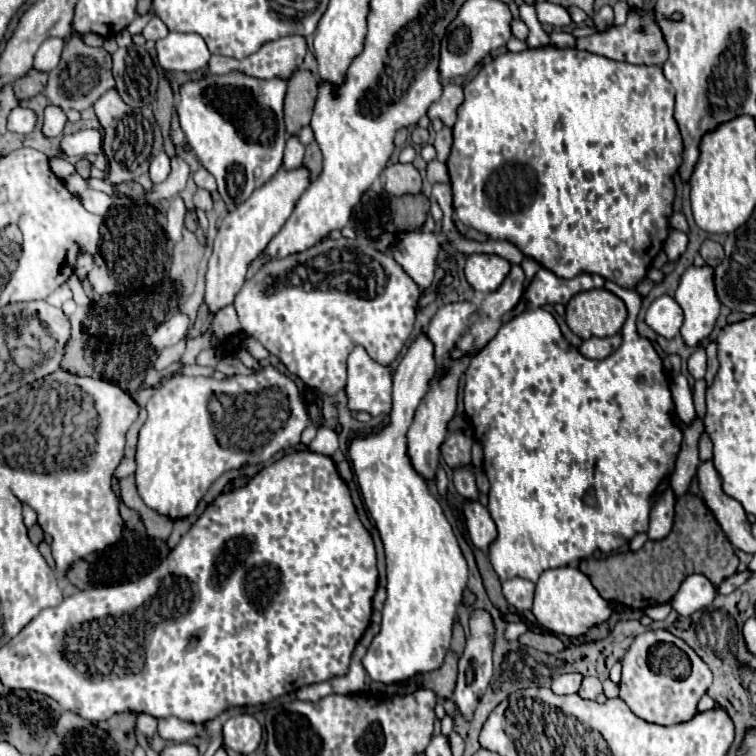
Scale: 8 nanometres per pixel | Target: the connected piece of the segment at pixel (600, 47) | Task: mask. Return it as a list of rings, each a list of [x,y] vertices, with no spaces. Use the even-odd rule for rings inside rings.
[[[630,10],[628,20],[622,26],[610,26],[604,32],[596,32],[592,36],[578,38],[576,48],[586,50],[586,52],[592,54],[606,56],[606,58],[612,58],[612,60],[630,62],[630,64],[648,64],[648,66],[656,64],[656,66],[662,66],[668,60],[668,46],[666,46],[666,40],[662,36],[658,24],[654,22],[654,18],[650,18],[642,10]]]

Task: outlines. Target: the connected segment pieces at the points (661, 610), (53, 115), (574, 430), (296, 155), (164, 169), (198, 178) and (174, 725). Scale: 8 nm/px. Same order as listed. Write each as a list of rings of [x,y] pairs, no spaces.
[[[656,604],[656,606],[650,606],[644,614],[646,614],[648,618],[652,618],[654,622],[658,622],[658,620],[664,620],[664,618],[670,614],[670,610],[672,610],[670,604]]]
[[[48,104],[46,110],[44,110],[44,126],[42,126],[42,132],[46,136],[60,136],[62,130],[64,130],[64,124],[66,124],[66,114],[58,106]]]
[[[606,282],[604,288],[614,292],[618,298],[622,298],[626,308],[628,308],[628,318],[626,318],[626,324],[622,328],[624,340],[622,340],[620,348],[614,354],[610,354],[608,358],[590,360],[590,358],[582,356],[578,350],[574,352],[574,348],[564,340],[560,326],[554,320],[554,316],[550,312],[546,312],[544,308],[529,305],[522,314],[514,316],[512,320],[508,320],[500,326],[498,334],[482,350],[476,352],[476,356],[472,358],[472,362],[470,362],[470,366],[464,374],[466,376],[464,410],[466,410],[466,414],[468,414],[468,418],[474,426],[474,438],[482,444],[482,450],[484,450],[484,470],[486,470],[486,476],[490,480],[488,510],[490,510],[496,526],[498,526],[498,536],[490,544],[488,554],[490,554],[490,562],[492,562],[492,566],[494,566],[494,570],[496,570],[496,574],[502,582],[510,580],[510,578],[526,578],[530,582],[538,582],[540,574],[548,568],[574,566],[574,562],[578,562],[580,558],[590,556],[594,552],[594,548],[598,548],[602,552],[618,550],[628,540],[632,540],[632,536],[636,532],[646,532],[654,490],[656,490],[658,482],[668,472],[672,472],[672,468],[674,468],[674,456],[678,454],[678,448],[680,448],[682,430],[676,428],[672,424],[672,418],[670,418],[674,404],[672,404],[672,396],[670,396],[668,376],[662,368],[662,360],[656,354],[656,350],[652,348],[652,344],[646,338],[638,336],[638,332],[636,332],[636,314],[640,310],[642,300],[636,294],[636,290],[620,288],[614,282]]]
[[[290,136],[288,142],[286,142],[286,150],[284,150],[284,168],[290,170],[290,168],[296,168],[302,164],[304,160],[304,152],[306,152],[306,146],[300,142],[298,136]]]
[[[160,152],[160,154],[152,160],[148,174],[150,174],[150,180],[152,180],[154,184],[160,184],[160,182],[164,182],[164,180],[168,178],[168,174],[170,174],[170,158],[166,156],[166,152]]]
[[[198,170],[198,172],[194,174],[194,182],[196,182],[198,188],[204,188],[204,190],[208,190],[208,192],[214,192],[214,190],[216,190],[216,182],[214,182],[214,178],[212,178],[206,170]]]
[[[162,718],[158,720],[158,736],[168,742],[186,742],[194,736],[198,736],[198,726],[192,722],[184,722],[180,718]]]

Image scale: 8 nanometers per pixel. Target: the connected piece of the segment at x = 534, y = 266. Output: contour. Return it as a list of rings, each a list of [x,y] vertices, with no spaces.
[[[524,257],[523,262],[521,263],[522,269],[525,273],[525,281],[524,281],[524,289],[528,284],[530,283],[530,280],[534,277],[534,274],[540,269],[540,264],[536,262],[533,258],[530,257]]]

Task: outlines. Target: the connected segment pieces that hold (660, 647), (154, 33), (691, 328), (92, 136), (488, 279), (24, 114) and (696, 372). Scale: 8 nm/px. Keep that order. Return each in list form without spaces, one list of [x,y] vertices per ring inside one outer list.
[[[648,630],[638,634],[622,658],[620,698],[646,722],[670,726],[690,720],[696,714],[700,696],[712,684],[708,664],[678,636],[668,630]]]
[[[152,18],[146,26],[144,26],[144,38],[146,40],[160,40],[160,38],[164,38],[166,34],[168,34],[168,28],[164,26],[164,22],[160,20],[160,18]]]
[[[706,264],[704,266],[688,266],[686,272],[680,276],[680,284],[676,288],[674,298],[680,304],[680,308],[684,310],[684,324],[680,328],[684,342],[688,346],[700,344],[702,340],[706,340],[712,334],[714,322],[720,312],[720,300],[716,296],[716,288],[714,288],[714,268],[710,268]]]
[[[82,130],[72,136],[62,136],[60,140],[60,152],[66,156],[86,156],[86,154],[98,154],[102,150],[102,136],[98,130]]]
[[[470,254],[466,258],[466,280],[478,292],[492,292],[510,270],[510,262],[496,254]]]
[[[16,106],[16,108],[10,112],[10,116],[8,116],[8,130],[18,132],[18,134],[28,134],[28,132],[32,132],[34,124],[36,124],[36,116],[34,116],[34,112],[28,110],[28,108]]]
[[[696,348],[696,352],[692,352],[692,356],[688,358],[688,372],[696,380],[704,378],[704,374],[706,374],[706,354],[704,354],[704,348]]]

